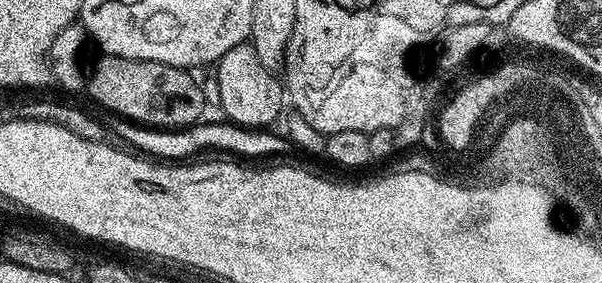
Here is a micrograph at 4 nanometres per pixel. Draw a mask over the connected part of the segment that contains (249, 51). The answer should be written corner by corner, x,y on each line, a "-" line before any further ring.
243,43
232,47
228,55
216,62
218,69
218,101
222,104
221,115
227,122
233,122
248,129
265,130
273,126
274,120
283,116
284,85
276,78
275,70
264,67
260,63
260,55
256,55
253,45

